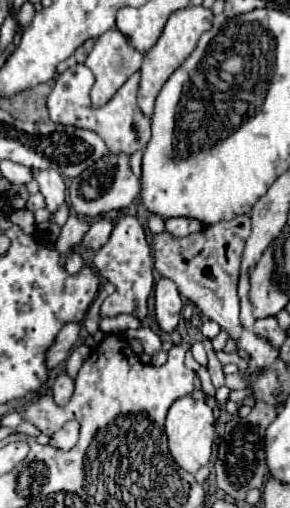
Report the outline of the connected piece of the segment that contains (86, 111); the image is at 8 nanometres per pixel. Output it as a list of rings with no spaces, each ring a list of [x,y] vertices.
[[[84,64],[70,66],[64,74],[56,78],[54,90],[48,96],[48,114],[54,124],[70,124],[78,128],[94,130],[108,146],[110,152],[118,154],[134,154],[138,150],[144,150],[150,140],[150,118],[142,114],[142,110],[136,104],[136,92],[140,84],[140,74],[132,74],[128,82],[114,94],[114,98],[104,104],[102,108],[90,106],[90,88],[92,88],[92,72]]]

